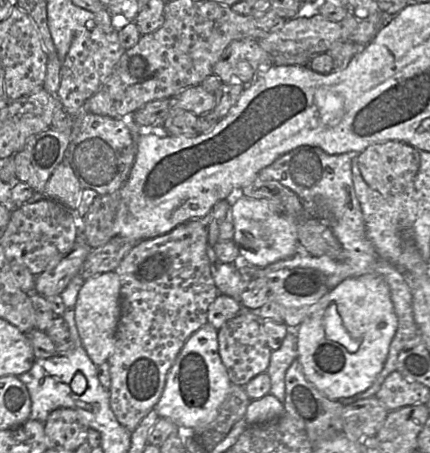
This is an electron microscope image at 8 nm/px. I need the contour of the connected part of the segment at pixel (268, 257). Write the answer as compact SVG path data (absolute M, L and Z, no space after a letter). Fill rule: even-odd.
M241 196L231 207L234 226L233 241L240 256L256 267L266 267L276 261L289 258L298 251L298 234L295 222L279 212L271 201Z

